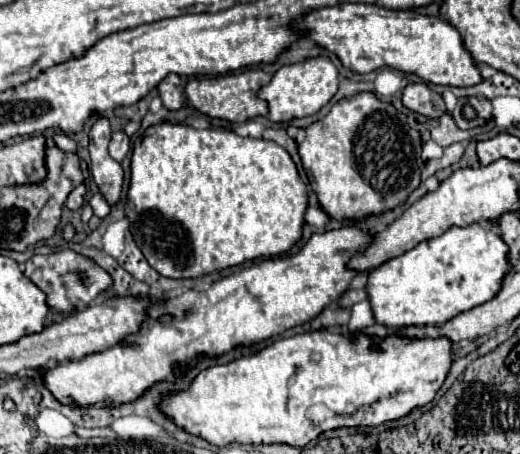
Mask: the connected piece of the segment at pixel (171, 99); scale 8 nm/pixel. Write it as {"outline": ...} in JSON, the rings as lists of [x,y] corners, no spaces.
{"outline":[[[169,73],[161,83],[159,83],[159,97],[163,99],[163,105],[171,111],[177,111],[183,107],[185,97],[183,97],[183,83],[181,77],[175,73]]]}

